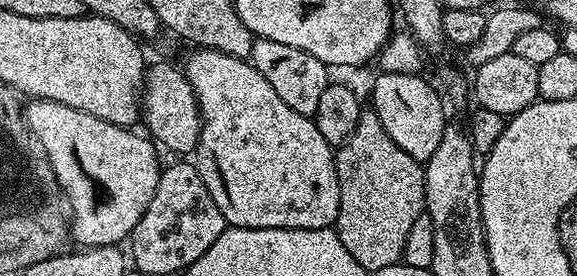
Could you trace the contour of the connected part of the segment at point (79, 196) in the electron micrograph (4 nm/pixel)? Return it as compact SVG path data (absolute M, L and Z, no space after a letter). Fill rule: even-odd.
M31 99L25 107L26 130L43 146L51 162L50 174L59 183L59 189L69 208L69 235L80 248L114 247L130 236L131 230L141 221L141 213L153 201L157 189L161 162L156 144L146 134L138 135L135 129L118 127L104 119L93 117L81 109L61 105L48 99Z

